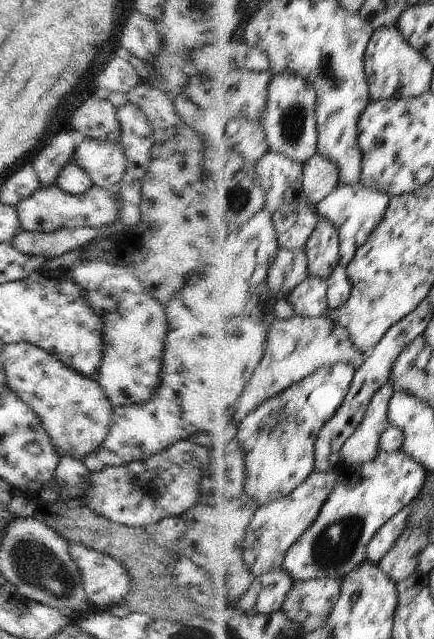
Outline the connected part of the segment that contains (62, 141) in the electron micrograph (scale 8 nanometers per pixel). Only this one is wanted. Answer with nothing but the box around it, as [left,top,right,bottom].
[33,129,83,188]

